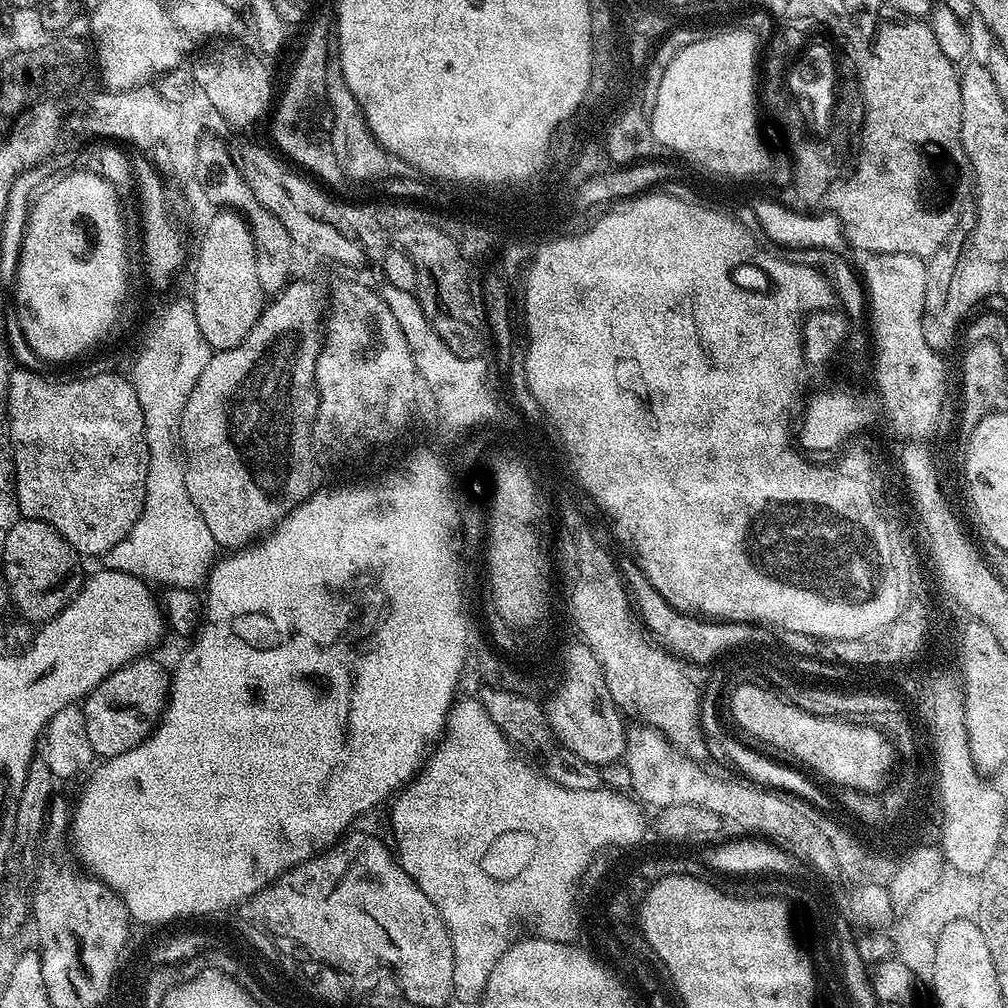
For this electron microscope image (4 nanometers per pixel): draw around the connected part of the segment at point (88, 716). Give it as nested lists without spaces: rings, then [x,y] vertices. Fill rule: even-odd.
[[[137,658],[131,664],[123,664],[118,671],[111,672],[83,701],[82,709],[85,714],[87,736],[97,757],[127,757],[134,750],[134,746],[138,746],[146,737],[152,735],[153,730],[160,723],[160,717],[168,707],[170,676],[163,663],[148,659],[152,658]]]

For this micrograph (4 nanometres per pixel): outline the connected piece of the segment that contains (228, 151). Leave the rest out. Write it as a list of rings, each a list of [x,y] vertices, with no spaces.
[[[203,136],[198,139],[200,148],[200,168],[204,175],[204,185],[208,185],[209,196],[221,206],[221,209],[231,210],[240,213],[248,222],[249,228],[252,230],[252,241],[256,244],[256,269],[258,270],[258,286],[264,291],[265,297],[275,298],[288,287],[292,272],[292,260],[288,257],[288,251],[293,251],[294,243],[288,236],[286,229],[283,228],[282,222],[279,221],[275,213],[270,211],[268,207],[258,202],[258,198],[251,192],[250,186],[247,185],[246,179],[239,173],[238,166],[232,158],[232,148],[230,144],[223,140],[220,136]]]

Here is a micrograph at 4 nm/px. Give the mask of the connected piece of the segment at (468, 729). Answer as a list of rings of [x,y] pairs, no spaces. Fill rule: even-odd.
[[[457,699],[451,710],[448,711],[448,721],[444,724],[443,733],[435,745],[434,751],[423,761],[423,764],[425,763],[424,769],[420,768],[411,782],[400,789],[394,800],[396,805],[392,808],[392,836],[396,839],[396,844],[394,843],[395,855],[406,870],[406,874],[410,874],[412,881],[422,890],[422,894],[426,894],[426,898],[430,898],[430,902],[436,904],[437,910],[446,922],[446,930],[450,934],[450,942],[454,950],[452,995],[455,999],[472,1004],[476,1004],[483,997],[486,982],[490,978],[490,970],[494,970],[501,954],[513,943],[514,937],[517,935],[515,932],[518,922],[523,919],[529,920],[540,931],[537,933],[543,939],[564,944],[564,936],[572,936],[572,881],[577,878],[577,873],[583,867],[583,863],[588,860],[592,848],[596,848],[596,844],[628,843],[632,837],[639,835],[639,819],[632,807],[629,807],[628,803],[624,803],[624,800],[608,795],[606,787],[594,786],[588,792],[576,792],[569,788],[561,791],[559,786],[552,788],[551,780],[540,774],[535,776],[522,761],[516,760],[512,749],[514,749],[513,745],[507,736],[501,732],[498,725],[491,720],[479,699]],[[624,816],[630,818],[630,822],[636,820],[636,830],[634,828],[624,830]]]

